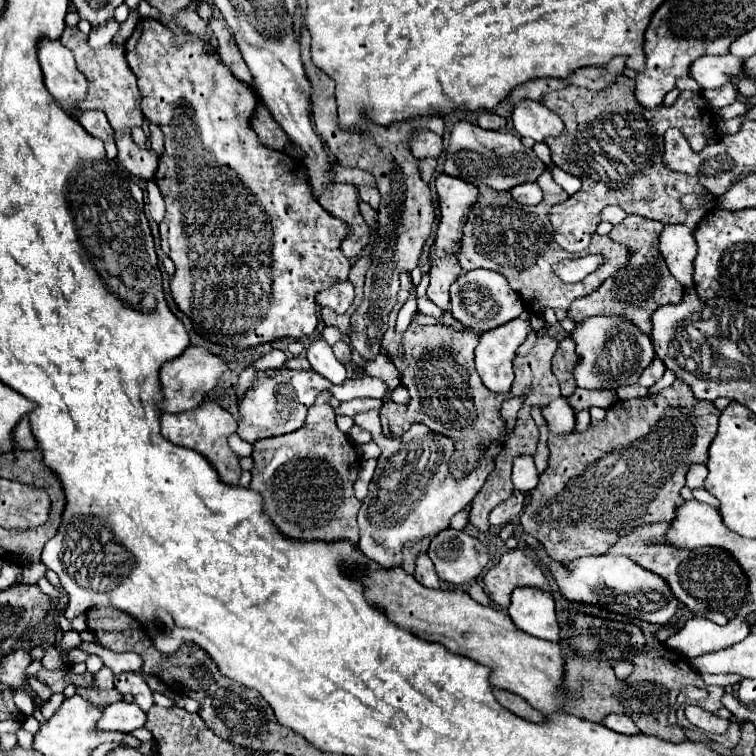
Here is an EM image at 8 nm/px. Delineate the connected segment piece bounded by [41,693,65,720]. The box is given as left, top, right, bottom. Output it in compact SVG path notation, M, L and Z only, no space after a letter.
M62 693L53 694L48 702L42 707L41 712L44 718L49 720L64 700L65 696Z

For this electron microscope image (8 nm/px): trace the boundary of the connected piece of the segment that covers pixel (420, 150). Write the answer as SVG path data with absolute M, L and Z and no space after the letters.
M428 130L418 132L410 146L412 146L412 154L416 158L420 158L420 160L422 158L438 158L442 154L442 150L444 150L442 138L438 134L434 134L434 132L428 132Z

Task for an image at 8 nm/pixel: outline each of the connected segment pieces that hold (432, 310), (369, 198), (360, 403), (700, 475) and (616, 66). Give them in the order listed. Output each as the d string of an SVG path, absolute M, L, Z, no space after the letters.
M414 285L410 288L410 292L414 292L416 300L418 300L418 310L420 310L420 312L424 312L424 314L432 314L432 316L436 316L436 318L442 316L442 310L440 310L436 304L432 304L430 300L426 300L426 298L419 296Z
M360 186L358 194L360 194L360 200L364 200L366 204L370 204L374 210L378 210L378 206L380 206L380 192L378 192L378 188Z
M362 398L362 400L348 400L348 402L342 402L338 408L336 408L336 416L354 416L358 412L364 412L364 410L370 410L370 408L382 408L382 400L372 400L372 398Z
M692 464L692 468L688 468L686 486L688 488L702 488L706 474L708 474L708 470L706 470L704 464Z
M614 58L608 68L584 68L578 70L570 76L570 82L576 86L584 86L588 90L600 92L604 88L610 88L616 80L616 76L620 76L624 70L624 58Z

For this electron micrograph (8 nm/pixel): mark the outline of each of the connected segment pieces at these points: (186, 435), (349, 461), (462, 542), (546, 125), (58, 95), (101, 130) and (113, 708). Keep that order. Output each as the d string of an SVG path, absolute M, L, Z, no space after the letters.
M204 402L200 408L190 410L190 412L182 412L182 414L162 414L160 416L160 434L176 444L176 446L184 446L190 448L198 454L202 454L208 462L212 462L214 470L218 472L220 480L228 486L238 486L242 468L238 464L238 456L228 448L228 436L236 432L238 424L234 420L234 416L230 412L226 412L224 408L220 408L214 402Z
M328 392L316 398L300 430L252 444L254 468L250 490L262 494L264 510L282 536L322 542L352 540L356 544L356 516L362 502L356 500L352 486L360 468L360 456L348 436L338 430L328 398Z
M448 528L438 532L428 548L438 576L450 584L462 586L476 580L488 564L488 548L462 530Z
M534 100L520 102L512 112L512 122L520 136L530 136L536 142L542 142L548 136L558 136L564 130L564 122L544 104Z
M38 40L38 62L44 72L44 84L58 104L70 114L76 112L76 100L82 100L88 90L88 82L76 68L74 56L60 40Z
M86 110L86 112L78 112L76 114L76 120L80 122L82 128L86 128L92 136L100 138L106 146L106 154L108 158L116 158L116 144L114 144L114 132L112 132L112 126L108 124L106 120L106 114L104 112L98 112L98 110Z
M116 702L104 708L100 722L96 728L106 732L122 732L128 734L136 728L142 728L146 722L146 714L134 702Z

